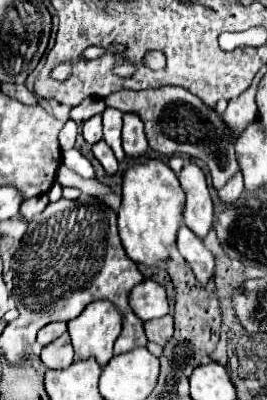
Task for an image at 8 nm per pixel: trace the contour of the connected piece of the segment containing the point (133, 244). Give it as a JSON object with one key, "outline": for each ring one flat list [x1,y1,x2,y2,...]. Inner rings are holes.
{"outline":[[147,160,131,166,123,176,123,202,119,208,119,236,123,242,125,252,133,262,145,264,149,268,157,268,159,262,169,258,169,246,177,240,177,230,183,220,183,206,185,206,185,192,175,176,175,172,161,160]]}

